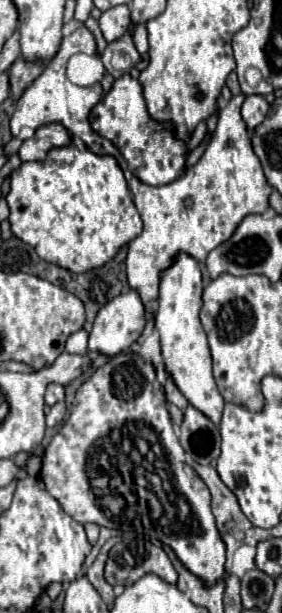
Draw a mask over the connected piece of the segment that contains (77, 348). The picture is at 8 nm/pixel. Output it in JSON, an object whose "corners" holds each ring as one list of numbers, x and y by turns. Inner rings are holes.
{"corners":[[80,330,71,334,65,343,65,351,77,355,87,355,88,333]]}

